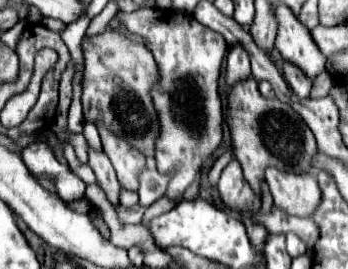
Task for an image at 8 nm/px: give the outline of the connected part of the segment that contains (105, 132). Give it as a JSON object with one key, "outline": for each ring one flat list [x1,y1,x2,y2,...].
{"outline":[[97,121,97,129,101,135,103,151,111,159,121,187,137,191,137,173,145,167,145,157,141,155,139,149,133,149,133,145,129,145,129,141,113,135,111,129,107,129,103,125,103,121]]}

